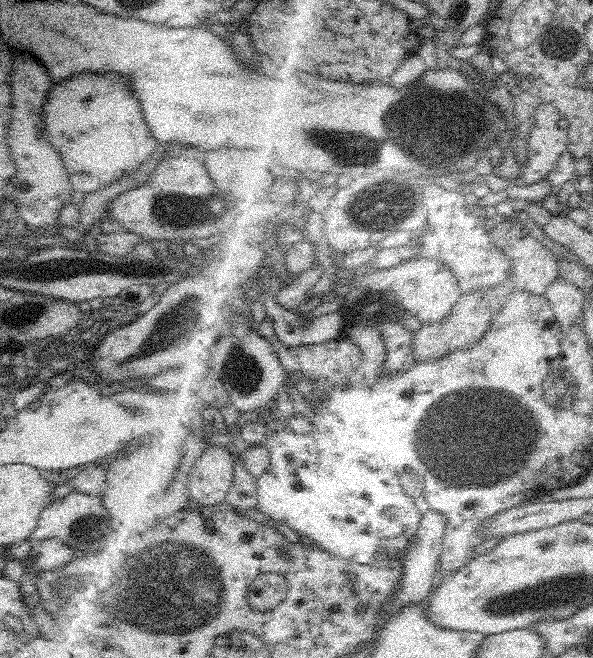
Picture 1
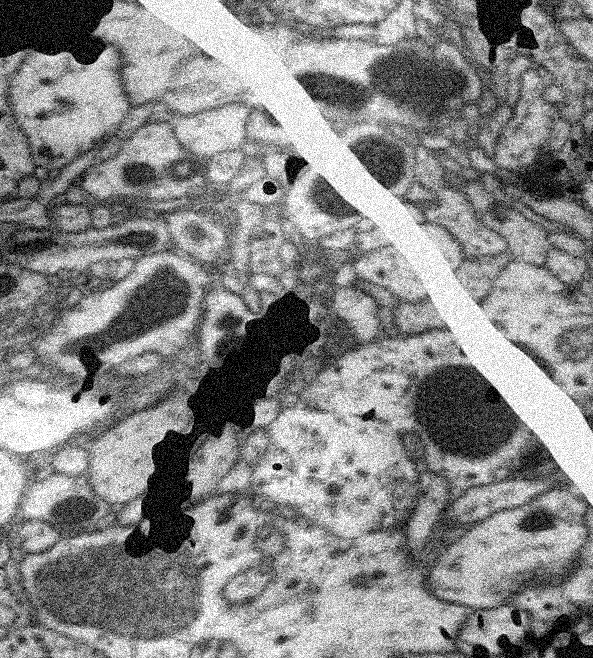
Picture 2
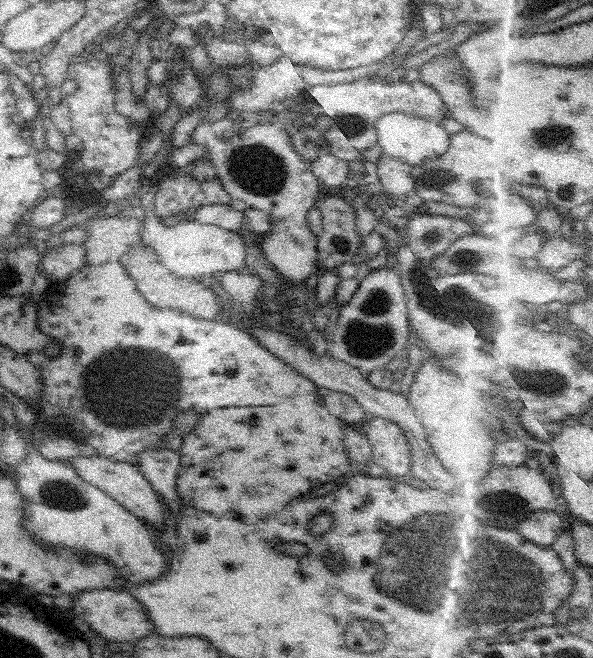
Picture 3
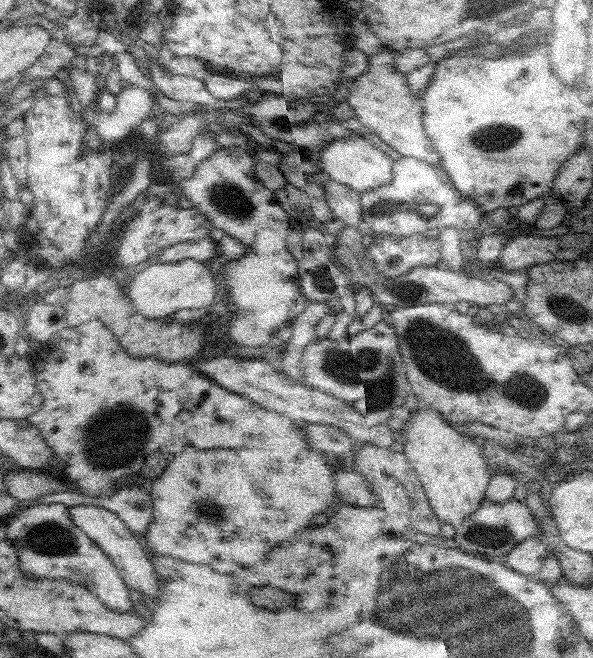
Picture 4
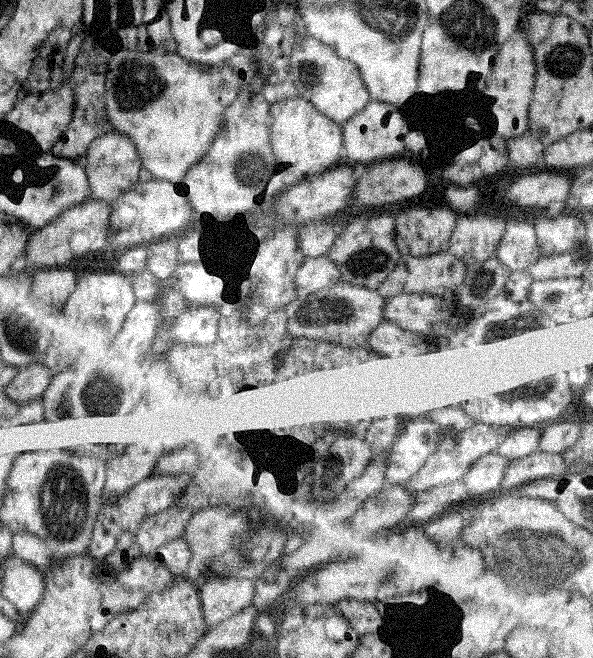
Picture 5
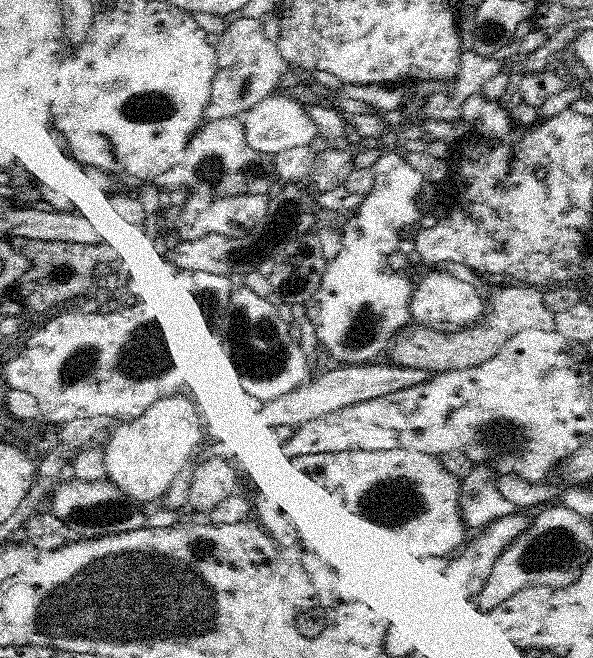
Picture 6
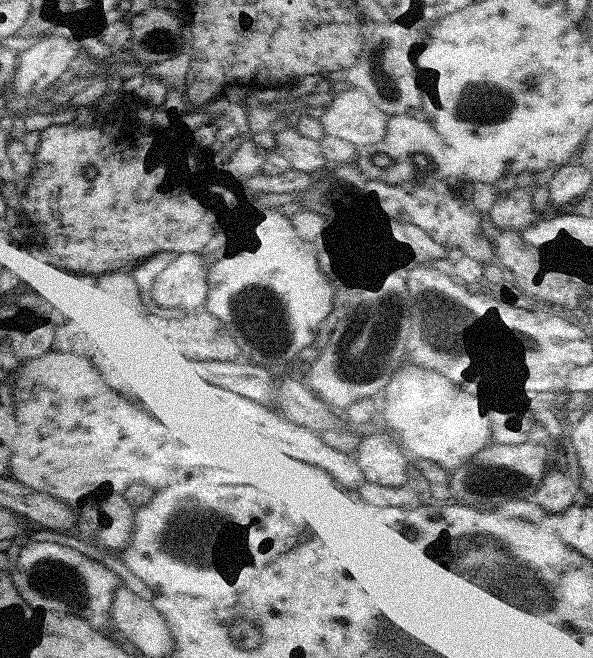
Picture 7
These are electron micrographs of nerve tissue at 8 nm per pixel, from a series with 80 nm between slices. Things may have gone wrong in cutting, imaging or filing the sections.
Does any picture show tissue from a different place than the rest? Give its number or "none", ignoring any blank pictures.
5

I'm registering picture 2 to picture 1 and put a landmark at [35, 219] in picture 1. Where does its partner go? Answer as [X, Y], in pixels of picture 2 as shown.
[0, 196]

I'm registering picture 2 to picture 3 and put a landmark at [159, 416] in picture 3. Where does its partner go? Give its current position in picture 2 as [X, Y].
[439, 437]

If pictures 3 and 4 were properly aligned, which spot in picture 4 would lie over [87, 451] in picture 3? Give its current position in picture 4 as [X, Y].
[71, 497]

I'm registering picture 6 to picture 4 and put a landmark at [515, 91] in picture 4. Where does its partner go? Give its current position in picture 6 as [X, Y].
[126, 61]

